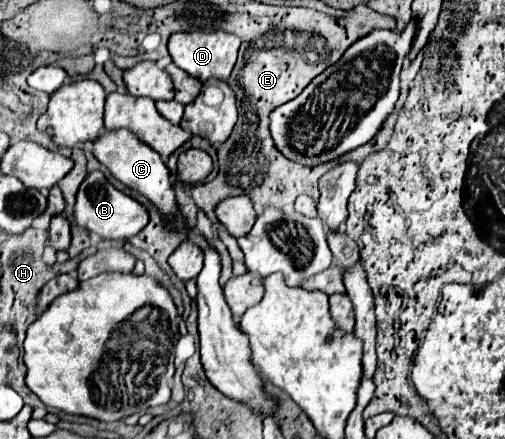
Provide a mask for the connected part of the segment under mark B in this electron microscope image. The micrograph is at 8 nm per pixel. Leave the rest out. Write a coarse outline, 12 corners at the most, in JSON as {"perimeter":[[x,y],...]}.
{"perimeter":[[102,172],[78,188],[78,228],[112,236],[136,236],[148,212],[116,190]]}

